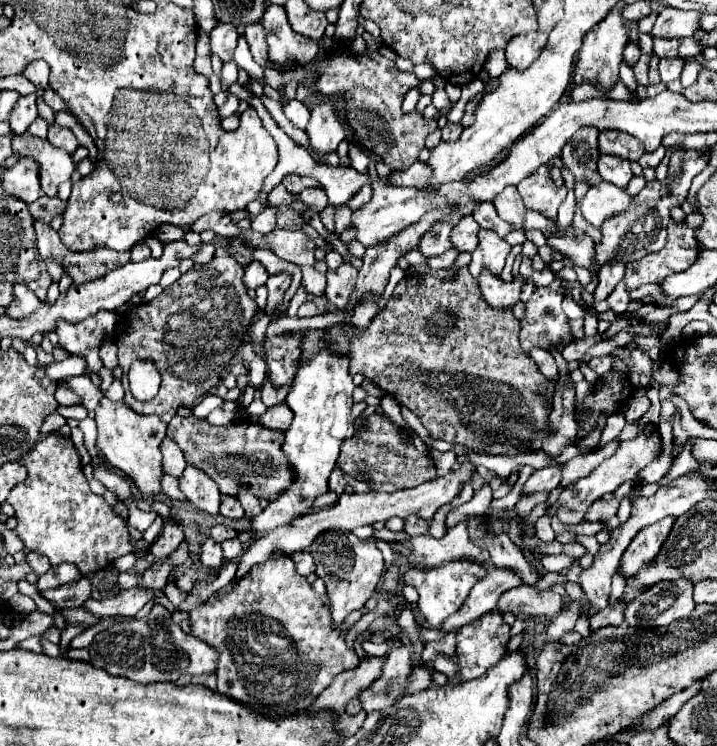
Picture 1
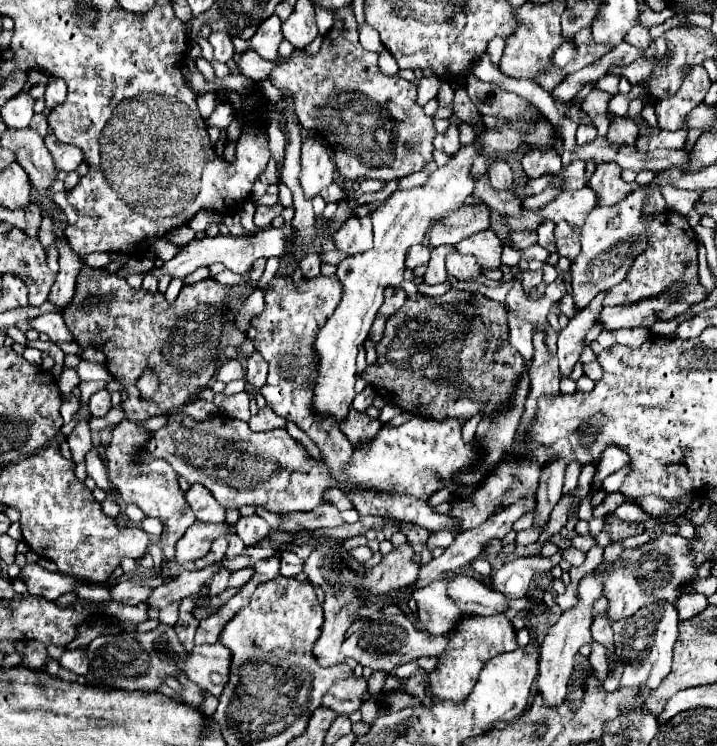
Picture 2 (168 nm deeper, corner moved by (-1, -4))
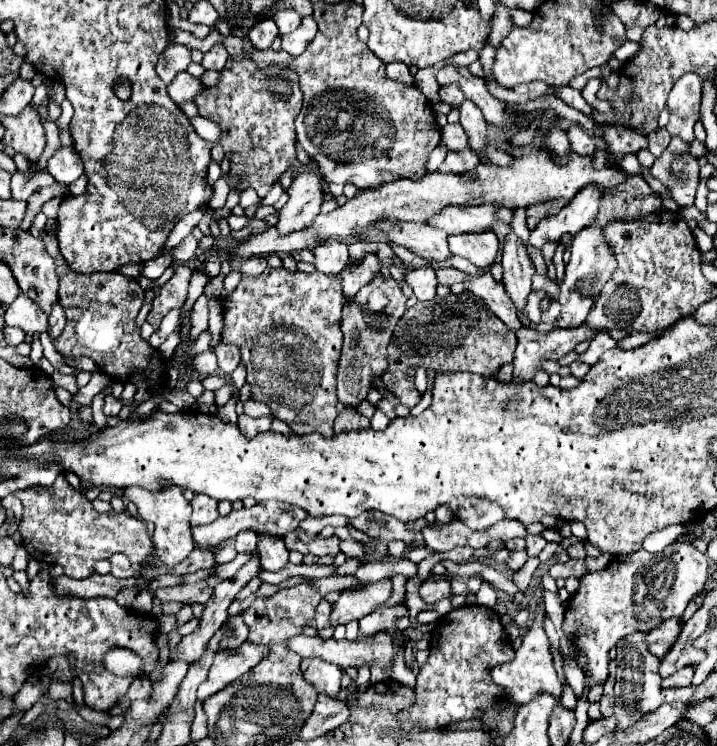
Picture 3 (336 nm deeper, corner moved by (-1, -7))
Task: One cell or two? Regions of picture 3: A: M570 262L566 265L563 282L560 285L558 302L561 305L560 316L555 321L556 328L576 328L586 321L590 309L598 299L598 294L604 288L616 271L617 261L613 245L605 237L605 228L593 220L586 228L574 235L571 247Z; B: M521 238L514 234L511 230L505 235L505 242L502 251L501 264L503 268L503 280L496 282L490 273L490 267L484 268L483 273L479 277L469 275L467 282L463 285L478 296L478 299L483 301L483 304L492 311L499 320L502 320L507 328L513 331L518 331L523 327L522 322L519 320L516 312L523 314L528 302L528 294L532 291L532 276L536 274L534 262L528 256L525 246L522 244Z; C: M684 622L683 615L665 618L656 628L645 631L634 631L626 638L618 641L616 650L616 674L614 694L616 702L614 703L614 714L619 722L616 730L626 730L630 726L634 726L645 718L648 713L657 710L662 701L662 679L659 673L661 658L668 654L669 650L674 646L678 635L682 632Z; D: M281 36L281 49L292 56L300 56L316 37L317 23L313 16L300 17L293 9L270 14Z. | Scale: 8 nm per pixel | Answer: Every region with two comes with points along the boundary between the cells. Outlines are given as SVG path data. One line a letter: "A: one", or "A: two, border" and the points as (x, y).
A: one
B: two, border (502, 281), (505, 292), (517, 310)
C: two, border (648, 632), (645, 638), (648, 648), (660, 658)
D: two, border (302, 17), (293, 30), (280, 35)

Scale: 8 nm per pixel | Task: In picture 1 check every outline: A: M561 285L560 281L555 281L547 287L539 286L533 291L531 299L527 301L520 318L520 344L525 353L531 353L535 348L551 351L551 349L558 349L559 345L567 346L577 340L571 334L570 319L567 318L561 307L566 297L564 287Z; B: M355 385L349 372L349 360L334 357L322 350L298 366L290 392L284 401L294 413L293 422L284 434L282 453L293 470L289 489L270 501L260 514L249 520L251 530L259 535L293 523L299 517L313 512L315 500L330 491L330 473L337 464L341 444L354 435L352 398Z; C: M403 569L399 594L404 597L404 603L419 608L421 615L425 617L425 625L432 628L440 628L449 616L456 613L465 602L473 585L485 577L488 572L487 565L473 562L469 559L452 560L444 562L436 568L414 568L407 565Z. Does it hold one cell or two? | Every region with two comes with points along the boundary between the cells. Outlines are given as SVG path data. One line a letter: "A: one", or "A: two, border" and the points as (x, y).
A: one
B: one
C: two, border (401, 584), (404, 582), (408, 583), (416, 590), (418, 597), (414, 606)

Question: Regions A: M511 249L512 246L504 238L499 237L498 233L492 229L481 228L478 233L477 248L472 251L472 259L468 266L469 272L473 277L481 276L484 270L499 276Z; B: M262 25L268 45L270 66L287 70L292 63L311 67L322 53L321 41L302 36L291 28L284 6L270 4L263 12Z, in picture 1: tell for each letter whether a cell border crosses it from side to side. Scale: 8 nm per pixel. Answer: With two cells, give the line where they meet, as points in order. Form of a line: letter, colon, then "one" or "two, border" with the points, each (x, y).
A: one
B: one

